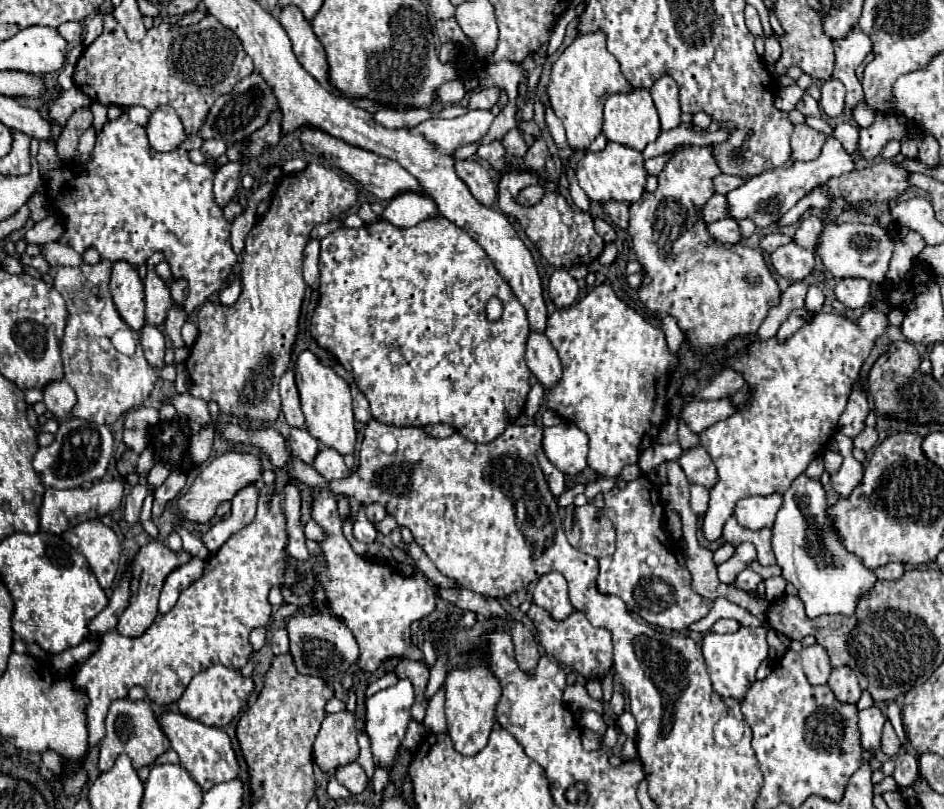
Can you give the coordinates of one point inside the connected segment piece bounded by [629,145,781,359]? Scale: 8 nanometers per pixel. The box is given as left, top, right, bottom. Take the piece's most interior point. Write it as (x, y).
(717, 292)

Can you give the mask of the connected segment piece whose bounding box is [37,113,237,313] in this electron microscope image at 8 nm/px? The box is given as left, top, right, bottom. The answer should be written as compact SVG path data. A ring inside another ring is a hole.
M123 113L117 121L107 121L103 131L97 137L93 149L93 159L85 167L85 173L75 175L69 169L63 169L57 163L55 145L43 141L39 145L37 163L43 175L47 175L47 195L53 205L65 215L65 233L63 243L71 245L75 251L83 253L87 247L95 247L103 259L109 261L127 261L131 265L141 265L155 251L165 255L165 261L171 267L173 279L187 279L189 295L183 303L185 313L193 313L203 305L213 293L217 293L231 275L231 267L237 257L231 249L229 227L223 209L217 205L213 195L213 169L205 165L195 165L189 161L185 149L175 149L171 153L157 153L151 149L147 133L141 125L135 125Z

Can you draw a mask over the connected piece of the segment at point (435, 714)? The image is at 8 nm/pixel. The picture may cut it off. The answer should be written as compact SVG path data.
M439 689L439 691L431 697L431 701L429 701L427 715L425 715L425 721L423 721L423 727L427 729L427 733L437 735L437 733L445 733L445 731L447 731L443 703L445 703L445 691Z

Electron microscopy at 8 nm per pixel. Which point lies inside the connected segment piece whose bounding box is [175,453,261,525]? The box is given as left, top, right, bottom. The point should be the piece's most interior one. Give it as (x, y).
(221, 479)

